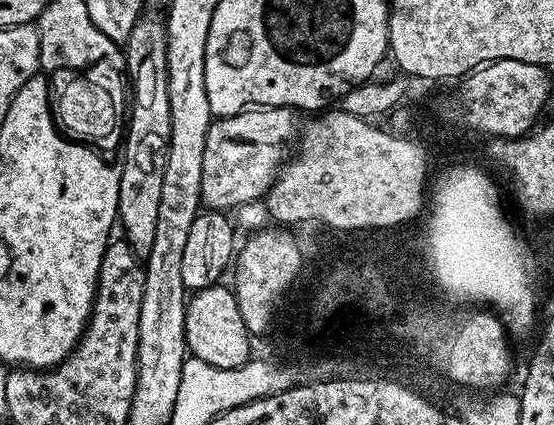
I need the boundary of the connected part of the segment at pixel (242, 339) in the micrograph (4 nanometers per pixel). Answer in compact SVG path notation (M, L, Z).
M217 282L209 288L201 288L191 293L187 301L184 342L187 351L202 358L202 362L210 362L210 366L230 370L241 368L253 355L253 341L246 330L246 322L242 322L235 291L231 287L223 288L222 285L223 283Z

